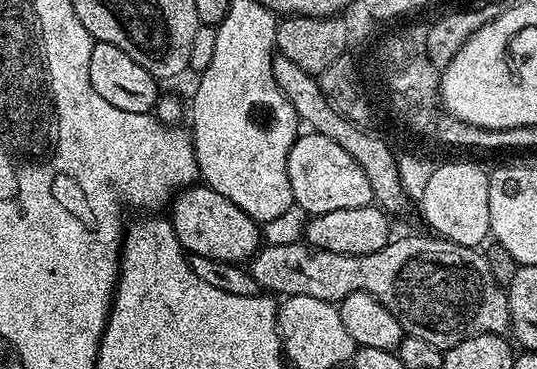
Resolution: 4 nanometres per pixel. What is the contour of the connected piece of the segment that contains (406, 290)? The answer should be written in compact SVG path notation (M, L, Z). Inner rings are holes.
M437 234L428 236L402 236L391 239L380 250L372 254L332 254L332 250L313 248L311 244L299 242L270 242L259 247L256 254L248 260L248 269L252 278L261 289L278 298L292 295L307 295L323 299L333 304L348 298L348 294L367 292L379 300L381 304L400 322L403 333L415 336L428 342L431 346L448 349L464 342L468 338L476 338L480 334L502 334L509 329L510 311L506 288L496 278L492 278L490 261L481 256L477 247L458 245L454 241L445 240Z

